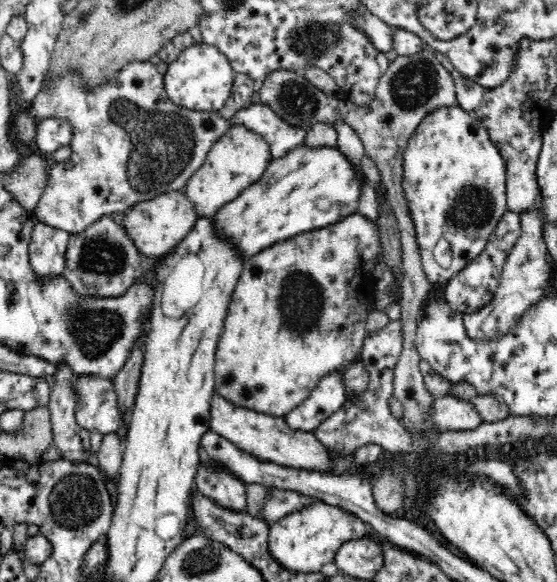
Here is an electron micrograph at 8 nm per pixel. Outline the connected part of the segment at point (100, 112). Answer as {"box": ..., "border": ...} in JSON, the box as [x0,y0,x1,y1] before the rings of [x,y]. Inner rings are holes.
{"box":[28,60,231,233],"border":[[[141,60],[127,62],[95,87],[88,87],[78,69],[64,69],[55,79],[41,84],[28,112],[36,122],[62,119],[70,127],[72,154],[62,162],[52,161],[46,186],[33,211],[37,220],[69,233],[82,232],[100,217],[132,210],[138,202],[184,190],[202,166],[210,148],[222,134],[226,134],[226,130],[230,130],[231,125],[214,111],[189,110],[172,102],[164,88],[164,75],[158,72],[155,64]]]}

